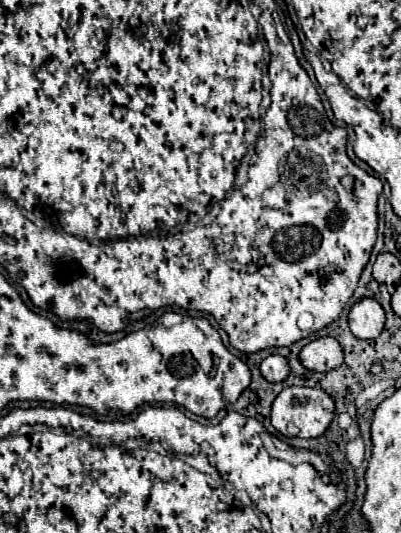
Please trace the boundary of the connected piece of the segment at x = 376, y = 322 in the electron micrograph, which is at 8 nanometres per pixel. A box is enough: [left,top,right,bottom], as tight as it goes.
[349,298,385,338]

